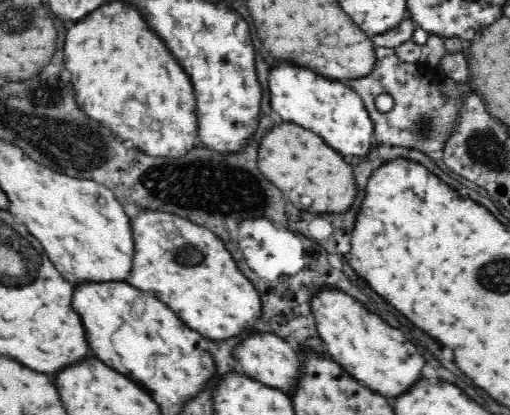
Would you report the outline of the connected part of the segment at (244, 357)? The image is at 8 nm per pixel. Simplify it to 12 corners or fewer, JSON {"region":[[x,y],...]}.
{"region":[[253,329],[233,347],[248,376],[287,394],[300,362],[291,341]]}

